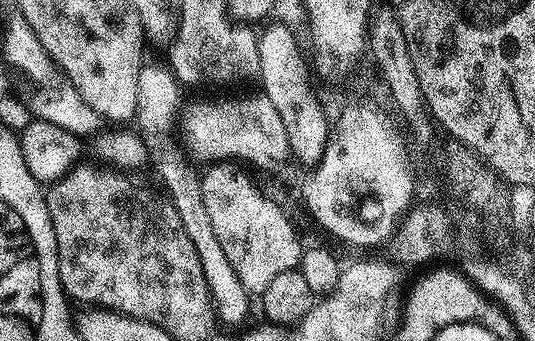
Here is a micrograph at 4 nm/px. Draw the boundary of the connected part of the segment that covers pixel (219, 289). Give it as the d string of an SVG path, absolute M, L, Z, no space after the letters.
M143 64L138 73L138 111L136 114L136 125L146 129L147 137L152 140L148 143L148 153L154 157L154 165L166 184L165 192L168 200L176 207L180 215L180 223L184 223L184 231L188 231L188 239L192 239L192 247L196 247L196 255L200 255L200 263L204 267L204 279L208 279L210 298L214 300L214 312L217 320L242 321L246 312L250 309L251 294L247 293L245 287L236 279L236 271L232 271L232 265L228 263L228 257L220 248L220 241L212 232L212 223L208 220L208 211L204 208L204 197L202 195L202 182L199 174L193 173L172 151L165 142L166 127L172 115L172 111L178 105L178 89L180 83L174 78L165 64L150 65Z

